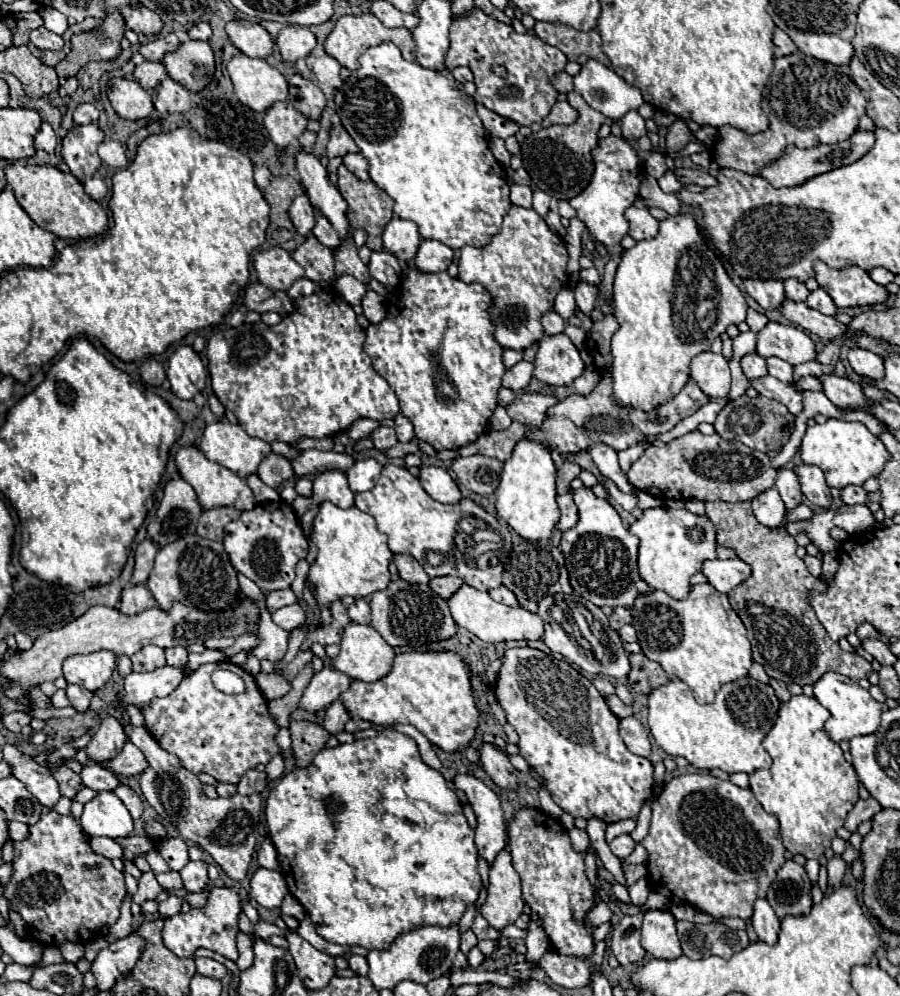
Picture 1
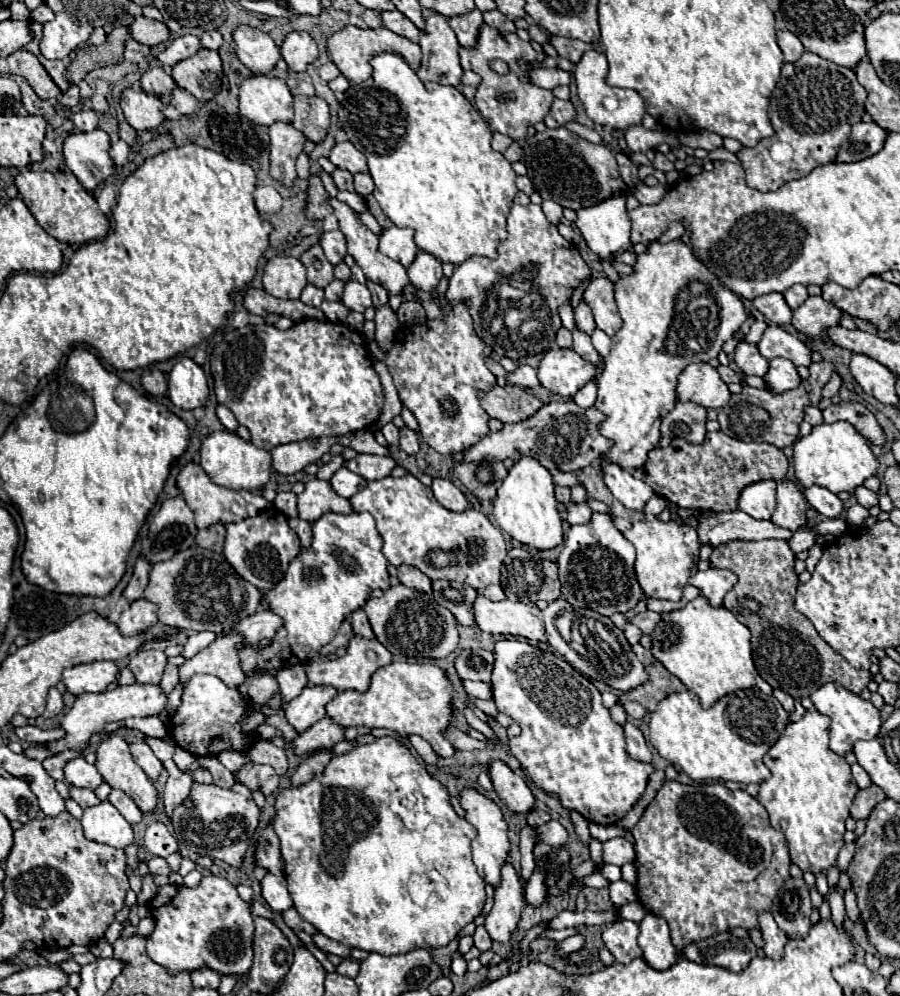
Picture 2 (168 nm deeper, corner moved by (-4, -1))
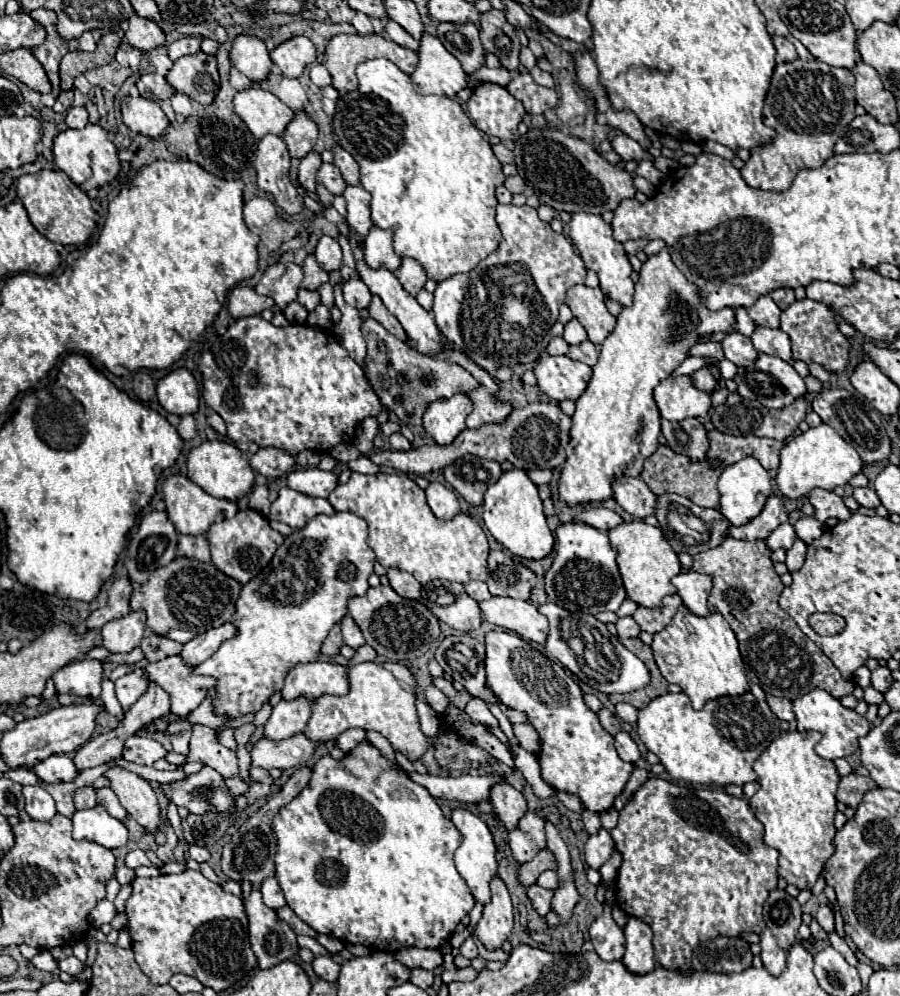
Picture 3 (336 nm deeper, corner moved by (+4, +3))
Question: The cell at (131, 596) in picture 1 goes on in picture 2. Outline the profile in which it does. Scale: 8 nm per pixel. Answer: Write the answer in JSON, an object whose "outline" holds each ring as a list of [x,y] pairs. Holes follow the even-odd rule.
{"outline":[[[138,599],[126,611],[122,611],[116,627],[126,637],[146,633],[152,625],[158,623],[156,611],[158,611],[158,607],[154,603],[150,603],[146,599]]]}

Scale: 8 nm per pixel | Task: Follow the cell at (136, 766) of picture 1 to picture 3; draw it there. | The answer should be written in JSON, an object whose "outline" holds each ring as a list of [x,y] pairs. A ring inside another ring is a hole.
{"outline":[[[132,735],[126,739],[124,759],[130,763],[152,767],[156,761],[160,761],[164,757],[166,757],[166,749],[158,741],[150,739],[146,735]]]}

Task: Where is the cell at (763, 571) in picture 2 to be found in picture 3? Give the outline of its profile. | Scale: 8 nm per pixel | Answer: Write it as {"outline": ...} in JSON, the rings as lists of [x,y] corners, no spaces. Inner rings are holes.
{"outline":[[[726,539],[722,545],[694,555],[692,569],[714,579],[708,607],[710,611],[722,613],[724,619],[732,625],[750,681],[758,683],[766,693],[786,697],[790,701],[806,695],[816,687],[826,689],[838,699],[854,691],[854,681],[846,679],[814,645],[814,641],[810,641],[798,629],[796,621],[778,605],[778,597],[784,585],[774,571],[772,549],[768,549],[766,541]]]}

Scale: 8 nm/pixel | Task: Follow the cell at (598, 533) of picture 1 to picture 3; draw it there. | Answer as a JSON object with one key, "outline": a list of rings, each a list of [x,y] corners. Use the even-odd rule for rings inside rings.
{"outline":[[[580,521],[562,523],[554,533],[556,533],[556,545],[554,545],[556,557],[552,561],[552,567],[544,575],[544,585],[546,585],[548,599],[554,601],[560,607],[572,611],[572,613],[582,611],[582,613],[596,615],[600,611],[618,611],[618,607],[626,599],[626,589],[624,589],[622,577],[620,577],[620,571],[618,571],[618,565],[616,565],[618,551],[612,549],[608,535],[590,527],[588,523],[580,523]]]}

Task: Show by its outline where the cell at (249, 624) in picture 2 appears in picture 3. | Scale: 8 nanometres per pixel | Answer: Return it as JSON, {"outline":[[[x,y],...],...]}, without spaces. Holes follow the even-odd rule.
{"outline":[[[230,621],[220,625],[220,627],[214,627],[214,629],[206,631],[206,633],[202,633],[202,635],[194,637],[192,641],[188,641],[184,645],[180,657],[190,665],[200,665],[208,657],[212,657],[224,641],[232,639],[236,633],[238,633],[238,627],[234,623],[230,623]]]}

